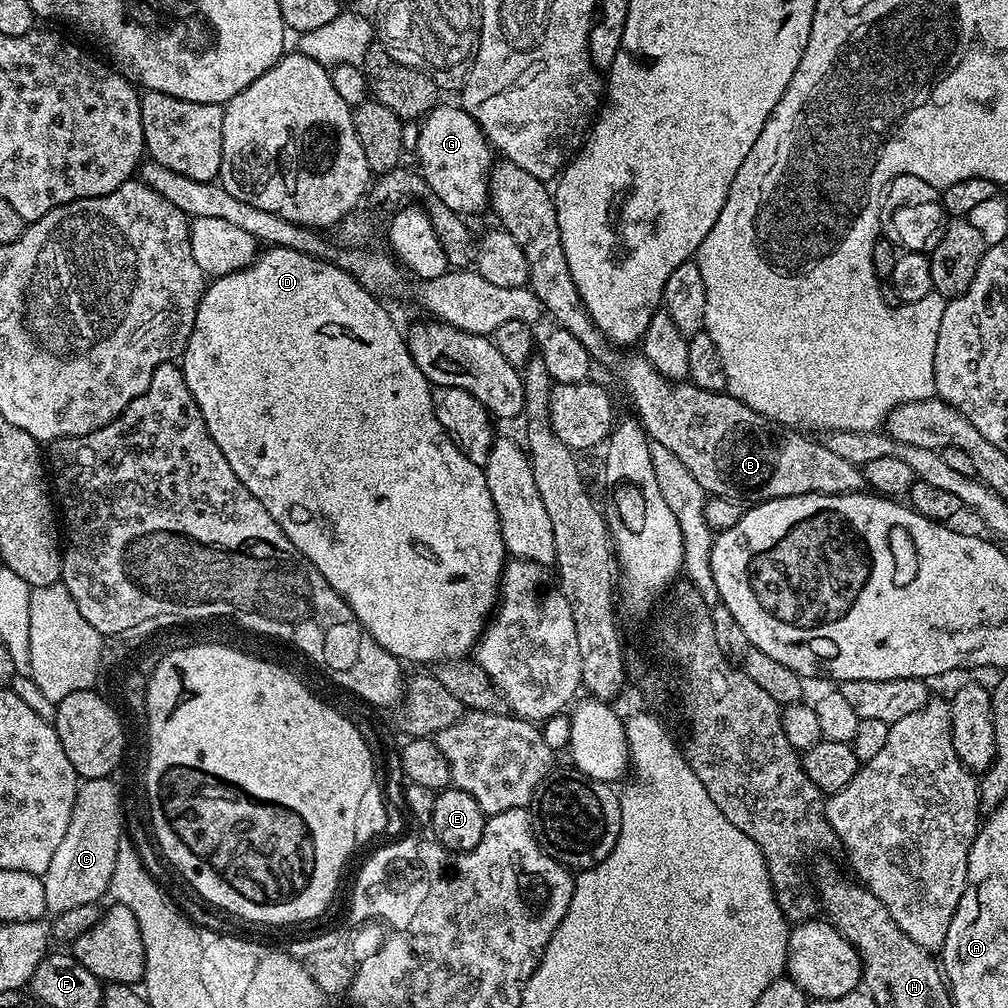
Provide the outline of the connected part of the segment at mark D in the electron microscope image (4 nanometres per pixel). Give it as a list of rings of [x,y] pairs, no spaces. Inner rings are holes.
[[[269,247],[264,251],[261,251],[256,259],[242,270],[238,270],[234,274],[215,277],[205,287],[204,297],[200,299],[198,314],[194,318],[194,330],[190,334],[188,345],[182,357],[182,367],[186,386],[190,386],[190,394],[194,394],[194,402],[198,402],[198,410],[202,410],[206,430],[210,434],[210,438],[214,438],[214,442],[218,442],[218,450],[222,450],[222,454],[226,454],[226,462],[230,462],[230,470],[234,470],[234,474],[238,474],[238,482],[242,482],[242,486],[246,486],[246,490],[250,490],[250,494],[254,494],[254,498],[258,498],[258,502],[262,502],[262,506],[266,506],[266,514],[270,514],[270,518],[274,518],[274,522],[278,522],[278,526],[282,526],[286,538],[290,538],[290,542],[294,542],[294,546],[298,546],[300,553],[316,567],[318,574],[322,574],[322,578],[326,578],[326,582],[330,582],[332,589],[348,603],[350,610],[358,618],[358,622],[371,634],[374,642],[378,642],[378,646],[382,646],[387,652],[394,654],[397,660],[401,662],[409,660],[412,664],[436,666],[441,662],[465,659],[475,649],[480,636],[483,635],[488,626],[494,609],[497,607],[500,595],[500,579],[504,575],[506,563],[506,549],[500,529],[498,510],[494,510],[494,498],[490,498],[490,486],[486,486],[486,474],[483,467],[470,462],[470,458],[466,458],[466,454],[462,454],[459,446],[448,437],[448,431],[444,429],[442,422],[438,422],[438,414],[434,414],[434,402],[432,401],[433,385],[429,384],[422,374],[422,370],[418,370],[418,366],[408,349],[405,333],[402,328],[400,332],[399,326],[392,321],[391,314],[380,305],[383,303],[377,297],[364,289],[350,273],[329,260],[322,260],[288,248]]]

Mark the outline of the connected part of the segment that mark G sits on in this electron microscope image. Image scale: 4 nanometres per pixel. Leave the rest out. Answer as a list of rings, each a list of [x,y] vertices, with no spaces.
[[[437,103],[423,117],[419,125],[420,133],[416,136],[416,160],[420,163],[418,171],[430,192],[446,202],[451,210],[461,214],[480,212],[490,204],[488,174],[494,163],[494,149],[478,122],[474,122],[462,106],[453,104]]]

